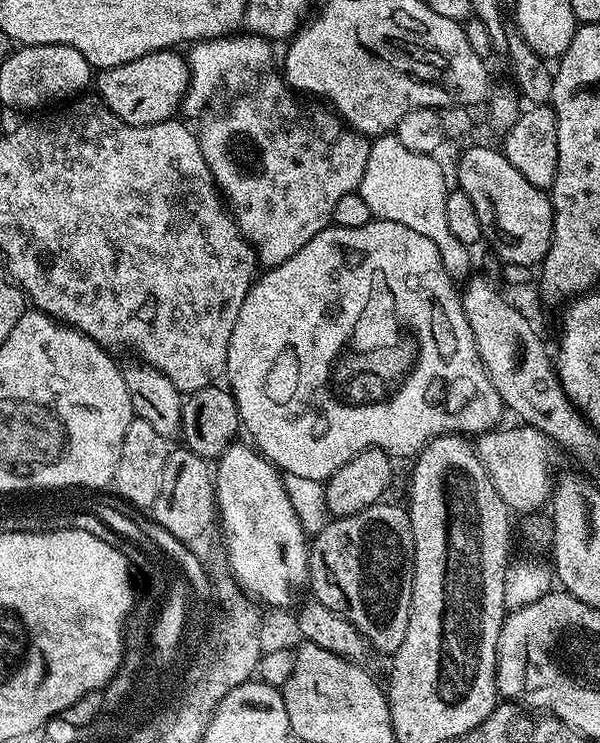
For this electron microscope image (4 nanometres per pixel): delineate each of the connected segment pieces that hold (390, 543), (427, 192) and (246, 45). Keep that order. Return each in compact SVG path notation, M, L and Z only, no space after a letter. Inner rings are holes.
M381 502L349 516L329 519L325 528L310 540L308 574L315 603L345 616L367 638L369 645L380 652L394 654L406 638L412 597L412 563L414 538L407 507Z
M392 142L389 143L388 156L369 155L366 162L366 174L362 178L359 186L359 194L366 198L366 206L370 206L373 217L377 220L389 220L390 222L402 222L402 226L410 226L410 230L415 230L417 234L423 234L425 238L430 238L434 246L438 246L438 254L442 254L442 262L446 270L453 278L468 278L473 275L472 256L469 245L458 242L454 234L450 231L450 225L446 223L446 198L450 191L448 180L444 177L444 168L436 161L435 155L419 156L414 154L414 150L406 150L406 146Z
M229 34L217 40L201 40L187 49L188 93L184 96L183 111L196 116L220 91L225 88L231 94L240 94L251 89L269 71L273 45L263 36ZM189 51L189 52L188 52ZM265 71L265 72L264 72ZM264 72L264 73L260 73Z

